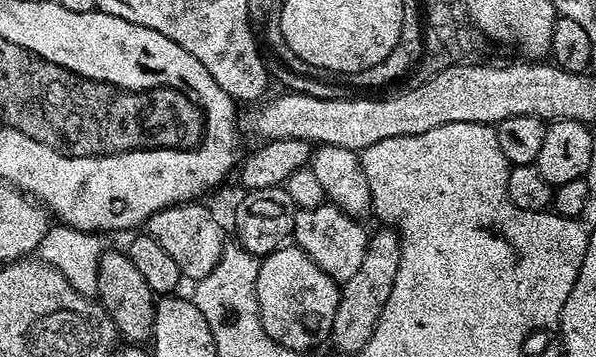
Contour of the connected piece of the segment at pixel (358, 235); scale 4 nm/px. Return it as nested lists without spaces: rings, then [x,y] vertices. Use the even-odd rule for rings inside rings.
[[[327,201],[319,207],[301,209],[295,214],[292,239],[299,249],[312,257],[312,261],[316,261],[316,265],[320,265],[320,269],[324,269],[324,273],[328,273],[328,277],[341,285],[348,281],[348,277],[353,277],[364,262],[368,231],[358,223],[361,222],[355,216],[345,215],[340,208]]]

